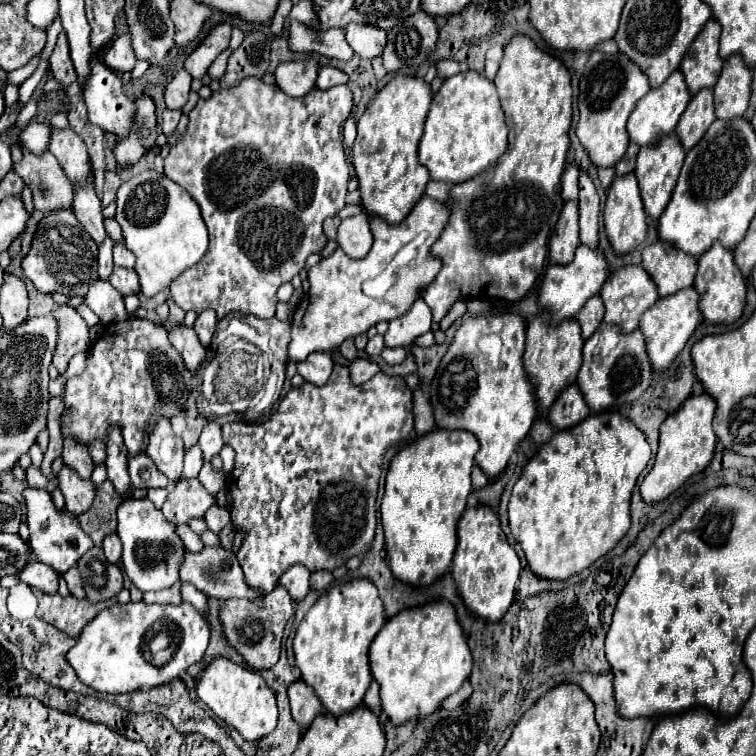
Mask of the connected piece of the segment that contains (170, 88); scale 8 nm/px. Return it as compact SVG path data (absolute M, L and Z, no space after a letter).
M179 70L175 74L175 78L167 84L167 88L165 88L165 102L167 102L169 110L183 108L183 104L187 102L189 84L191 84L191 76L185 70Z

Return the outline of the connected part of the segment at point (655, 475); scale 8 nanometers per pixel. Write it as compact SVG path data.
M709 394L689 396L667 420L661 424L659 432L659 452L655 456L651 472L641 482L641 496L647 504L659 502L675 492L689 476L701 472L713 458L717 436L711 428L717 402Z

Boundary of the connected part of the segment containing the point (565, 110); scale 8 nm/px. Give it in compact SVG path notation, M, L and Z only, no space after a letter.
M515 34L505 46L501 66L495 76L501 108L509 126L509 148L491 166L491 172L455 184L451 198L459 204L453 208L451 218L439 240L433 244L433 254L443 260L439 276L429 284L421 298L427 302L433 314L433 322L439 322L455 300L469 300L477 296L493 296L503 300L521 300L535 284L543 270L547 254L547 238L555 228L555 222L563 208L561 198L561 172L565 154L569 150L569 126L571 126L571 74L561 60L537 50L533 40L525 34Z

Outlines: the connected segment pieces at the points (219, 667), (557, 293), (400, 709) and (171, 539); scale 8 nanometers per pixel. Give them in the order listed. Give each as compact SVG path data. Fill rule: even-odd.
M215 658L211 666L197 680L195 692L199 700L213 710L215 716L219 716L229 728L237 730L249 742L259 740L271 734L271 730L275 730L275 724L277 724L275 694L265 684L259 672L247 670L245 666L239 666L225 658Z
M579 246L575 252L575 260L567 266L549 266L541 284L541 296L539 296L539 304L547 310L551 310L551 320L553 322L561 322L563 318L571 318L575 316L583 304L599 294L601 286L605 284L605 280L609 278L609 266L603 254L599 254L597 250L591 250L587 246Z
M441 598L417 608L401 610L397 616L389 618L369 648L369 666L373 678L381 686L381 706L391 722L401 724L417 716L433 714L449 694L461 688L473 668L473 658L453 604Z
M147 498L143 500L123 500L117 509L116 533L123 544L123 568L129 576L129 580L141 590L141 592L157 592L169 588L173 582L177 582L177 568L179 560L185 552L181 540L173 532L173 524L165 520L161 510L157 510ZM149 546L159 548L163 554L155 562L151 562Z

